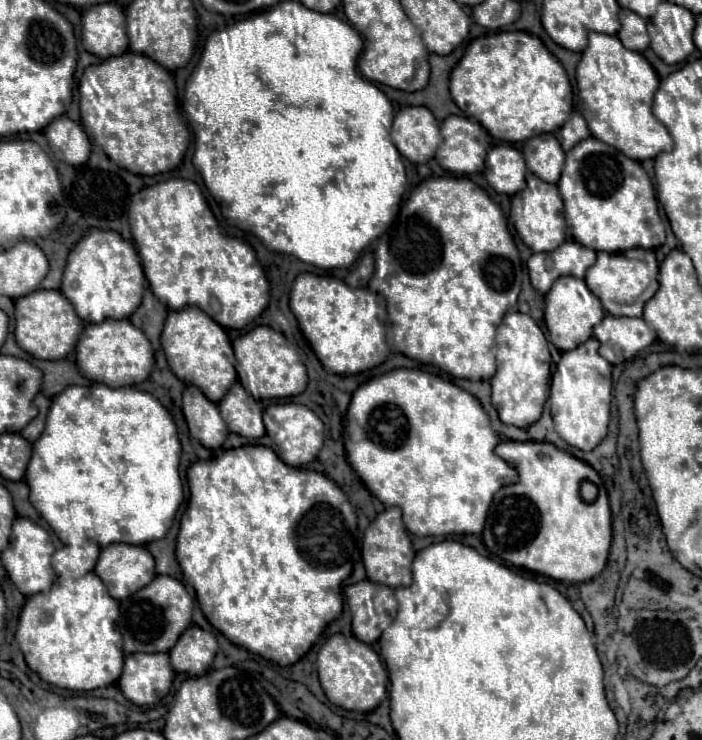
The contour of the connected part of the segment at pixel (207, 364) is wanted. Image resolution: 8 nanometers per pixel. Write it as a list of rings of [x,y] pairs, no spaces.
[[[196,306],[170,312],[162,332],[162,348],[172,372],[186,384],[198,386],[212,402],[220,402],[236,382],[235,356],[225,328]]]

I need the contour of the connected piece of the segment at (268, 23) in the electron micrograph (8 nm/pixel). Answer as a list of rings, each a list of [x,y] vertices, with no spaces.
[[[280,2],[268,10],[250,14],[248,18],[234,22],[230,28],[212,34],[206,40],[204,54],[186,84],[182,104],[182,116],[194,132],[196,152],[192,162],[196,170],[202,174],[204,184],[214,196],[214,200],[226,204],[226,218],[238,228],[252,232],[256,238],[262,240],[266,248],[280,254],[292,254],[302,262],[314,264],[324,270],[350,268],[362,254],[362,250],[393,225],[406,186],[406,168],[402,156],[390,142],[394,110],[386,94],[380,92],[372,82],[364,80],[356,68],[358,54],[362,52],[362,38],[358,38],[358,32],[348,22],[342,22],[332,14],[318,14],[298,2]]]

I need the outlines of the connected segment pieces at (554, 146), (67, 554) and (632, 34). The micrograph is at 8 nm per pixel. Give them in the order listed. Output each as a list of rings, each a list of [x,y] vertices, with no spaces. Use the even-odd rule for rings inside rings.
[[[540,134],[528,140],[522,148],[526,166],[538,178],[556,184],[564,168],[564,150],[552,134]]]
[[[88,542],[84,546],[64,546],[54,552],[52,566],[58,576],[68,578],[80,578],[94,570],[98,562],[100,548],[94,542]]]
[[[620,10],[620,32],[618,38],[620,42],[634,52],[644,52],[650,44],[650,36],[646,30],[646,20],[642,20],[638,14],[632,10]]]

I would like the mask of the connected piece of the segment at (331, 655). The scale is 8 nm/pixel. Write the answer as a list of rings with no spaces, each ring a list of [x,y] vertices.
[[[334,634],[318,652],[318,676],[324,694],[328,700],[344,710],[352,712],[370,712],[386,696],[388,674],[378,658],[378,654],[364,642],[358,642],[354,636]]]

